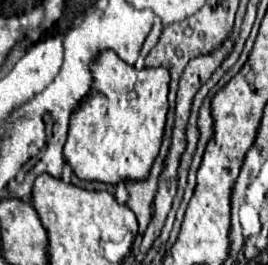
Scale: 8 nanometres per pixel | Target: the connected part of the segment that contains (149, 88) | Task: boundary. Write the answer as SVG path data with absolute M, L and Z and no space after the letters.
M106 50L96 58L92 74L94 74L92 92L88 94L88 100L72 114L68 142L64 146L66 162L72 166L74 174L80 180L104 182L104 184L118 184L122 180L142 182L148 178L150 168L162 144L162 134L168 114L170 72L166 68L136 70L134 66L124 64L112 50Z

